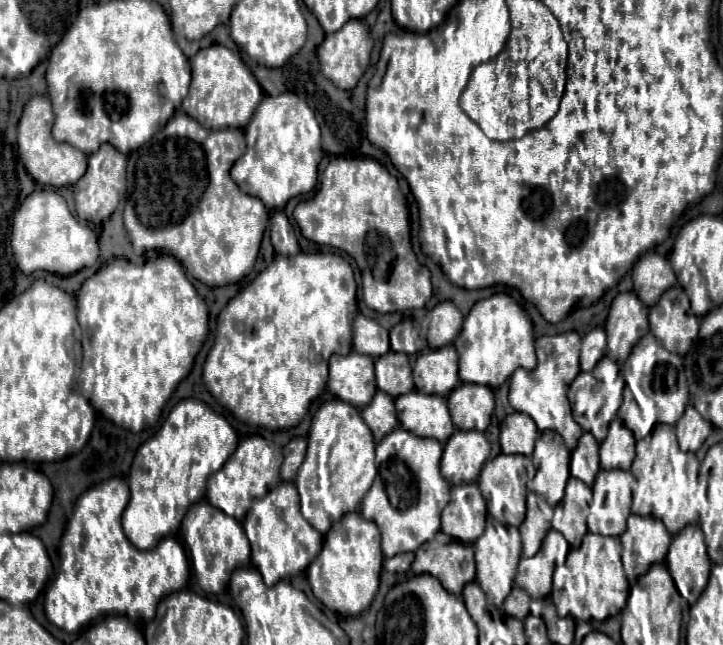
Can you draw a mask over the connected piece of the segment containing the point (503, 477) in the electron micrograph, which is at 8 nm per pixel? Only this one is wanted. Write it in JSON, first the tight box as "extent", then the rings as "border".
{"extent":[477,454,536,526],"border":[[[499,454],[497,458],[489,460],[479,476],[477,486],[481,488],[481,494],[485,498],[489,514],[503,522],[505,526],[519,526],[525,518],[525,496],[527,496],[527,484],[529,479],[533,479],[536,473],[531,459],[521,454]]]}

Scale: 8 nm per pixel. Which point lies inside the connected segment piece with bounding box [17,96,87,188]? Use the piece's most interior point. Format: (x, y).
(51, 163)

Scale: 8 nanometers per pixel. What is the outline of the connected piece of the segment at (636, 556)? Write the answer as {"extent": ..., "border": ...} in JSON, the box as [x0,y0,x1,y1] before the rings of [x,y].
{"extent":[621,514,671,580],"border":[[[631,514],[627,520],[627,530],[621,534],[621,544],[623,568],[627,578],[635,580],[637,576],[643,576],[651,564],[665,560],[671,534],[657,518]]]}

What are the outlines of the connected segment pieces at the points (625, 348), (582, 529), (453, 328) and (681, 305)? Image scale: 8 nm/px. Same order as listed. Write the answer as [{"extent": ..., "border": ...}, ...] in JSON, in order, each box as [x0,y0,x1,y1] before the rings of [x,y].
[{"extent":[605,292,649,364],"border":[[[635,292],[619,294],[609,310],[605,324],[607,332],[607,356],[617,364],[623,364],[631,354],[631,348],[641,336],[649,332],[647,306],[639,300]]]},{"extent":[551,490,587,548],"border":[[[565,490],[563,500],[555,508],[551,526],[567,538],[571,548],[579,548],[581,538],[587,534],[587,508],[583,490]]]},{"extent":[426,302,463,348],"border":[[[439,302],[427,312],[426,319],[429,321],[427,342],[431,348],[451,344],[463,324],[463,314],[453,302]]]},{"extent":[649,284,699,356],"border":[[[679,284],[669,288],[661,300],[651,306],[649,322],[659,344],[679,356],[687,354],[699,332],[697,316],[691,312],[689,298]]]}]

